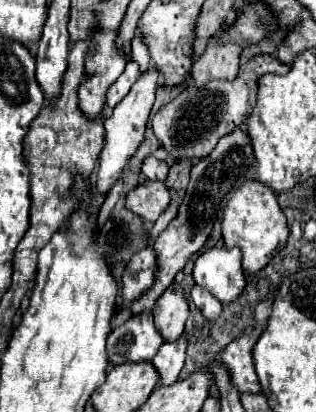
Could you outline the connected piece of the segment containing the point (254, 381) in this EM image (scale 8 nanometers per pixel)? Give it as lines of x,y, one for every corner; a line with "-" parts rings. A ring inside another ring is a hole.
266,322
256,324
252,330
244,332
240,338
234,338
222,352
214,356
220,364
226,366
230,374
232,386
238,388
238,392
250,392
250,394
262,394
260,380
256,378
254,360
252,360
252,348
258,340
258,336
264,332

